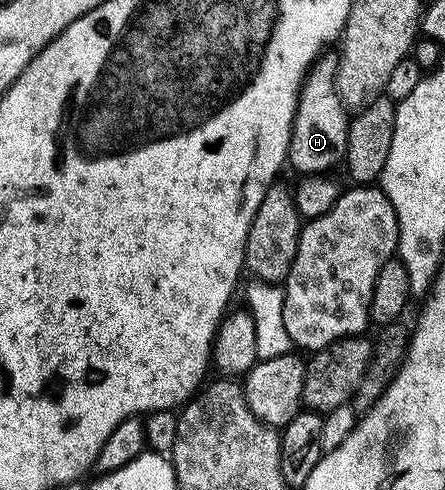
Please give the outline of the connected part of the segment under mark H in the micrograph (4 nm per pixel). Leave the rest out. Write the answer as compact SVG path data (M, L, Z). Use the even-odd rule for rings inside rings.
M324 54L314 62L314 67L306 74L306 80L302 83L302 93L298 96L298 105L294 115L294 125L290 135L290 151L288 153L289 167L295 168L298 174L326 174L343 163L346 159L346 139L350 129L348 109L342 104L335 88L335 76L338 70L338 56Z

